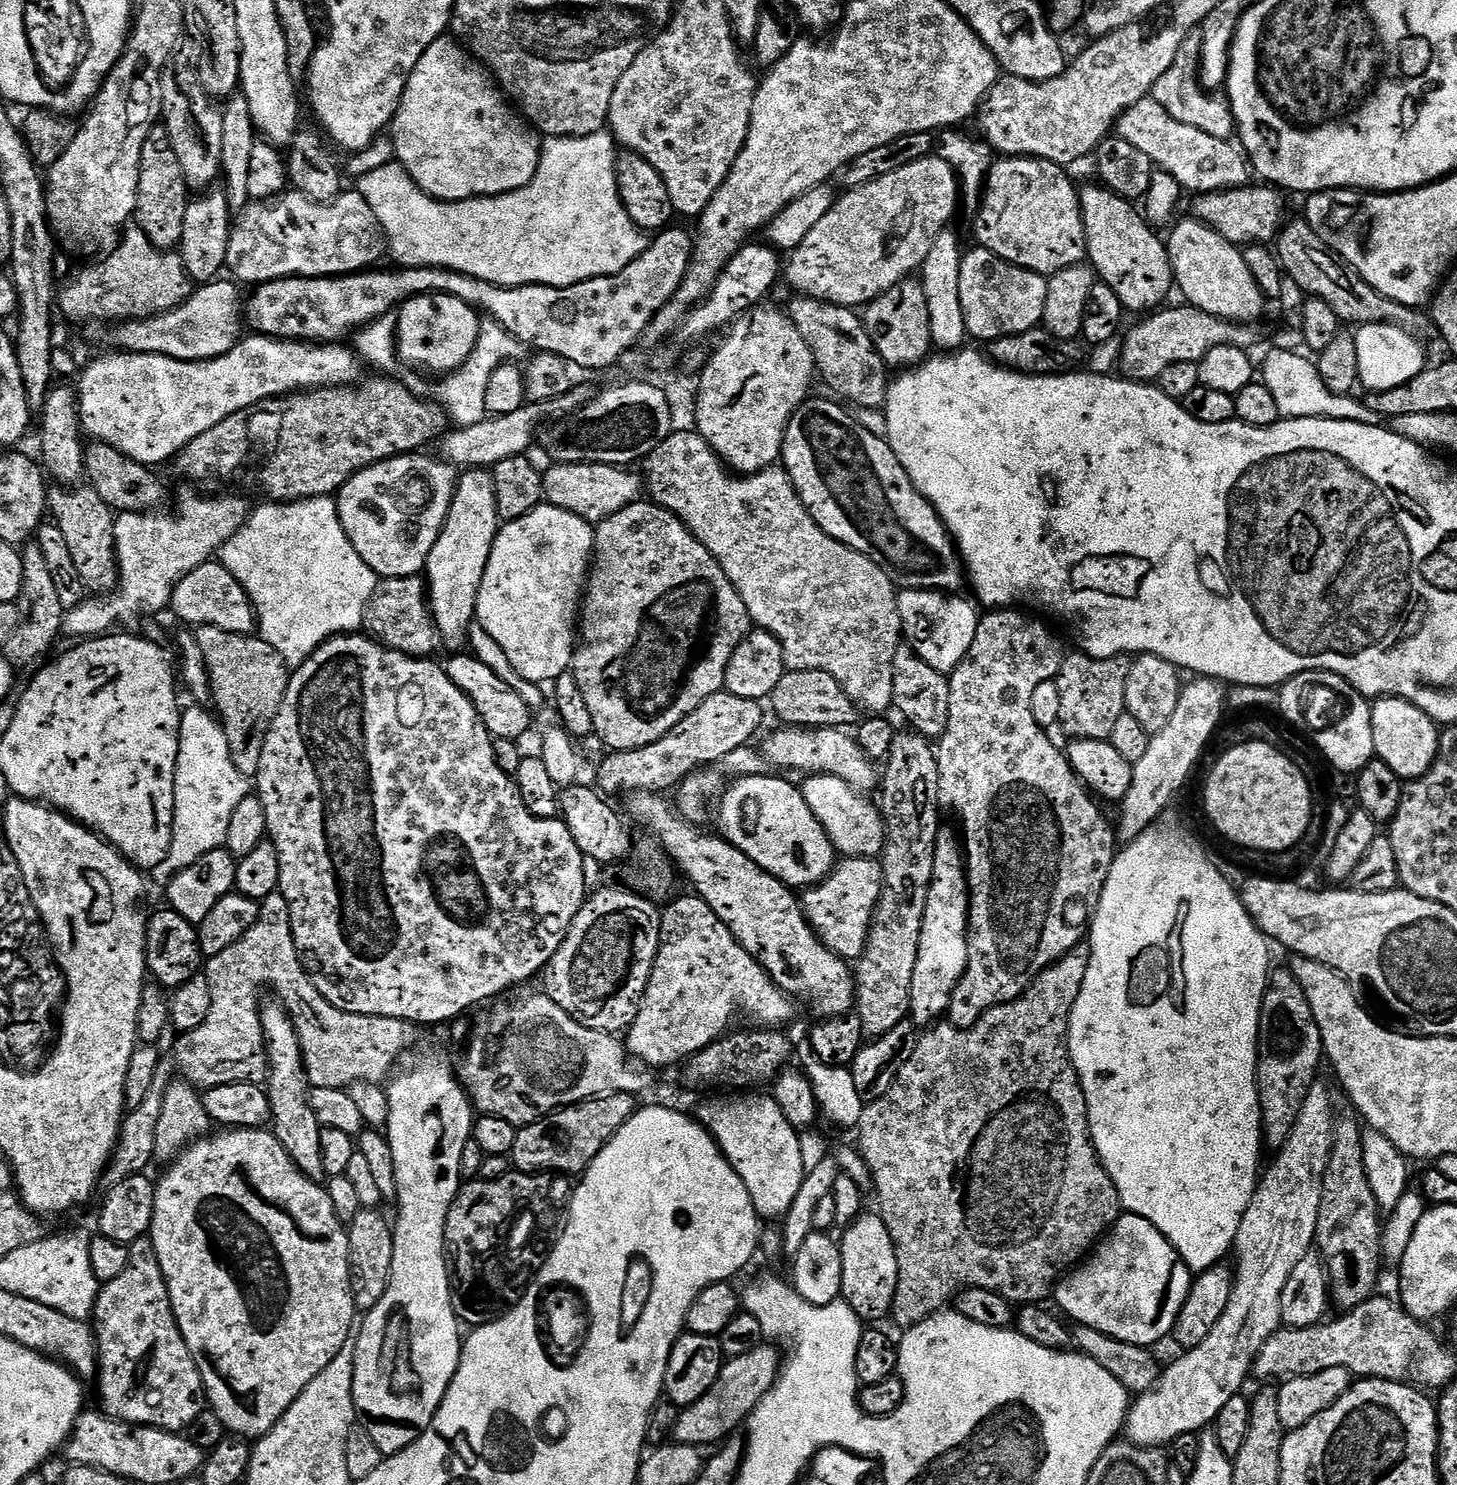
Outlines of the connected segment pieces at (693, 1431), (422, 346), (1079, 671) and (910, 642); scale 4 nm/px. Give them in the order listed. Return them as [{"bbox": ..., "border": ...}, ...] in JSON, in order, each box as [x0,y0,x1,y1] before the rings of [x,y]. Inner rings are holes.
[{"bbox":[671,1346,778,1446],"border":[[[761,1346],[750,1350],[750,1354],[731,1357],[718,1374],[714,1386],[710,1386],[710,1390],[706,1390],[706,1394],[702,1394],[698,1402],[680,1409],[680,1417],[674,1426],[671,1439],[678,1444],[695,1446],[716,1446],[727,1441],[735,1433],[732,1431],[747,1421],[762,1402],[762,1398],[766,1398],[766,1394],[774,1386],[778,1375],[778,1356],[776,1360],[775,1351],[777,1352],[775,1347]]]},{"bbox":[395,292,482,374],"border":[[[441,292],[413,296],[402,305],[398,313],[395,335],[399,357],[401,361],[409,360],[420,368],[429,368],[437,374],[452,373],[470,358],[478,342],[482,320],[477,309],[453,296]]]},{"bbox":[1054,654,1127,740],"border":[[[1083,654],[1065,655],[1060,673],[1054,677],[1058,686],[1058,724],[1073,740],[1106,740],[1110,730],[1126,711],[1127,655],[1094,658]]]},{"bbox":[898,588,978,674],"border":[[[909,588],[901,591],[898,596],[900,601],[900,626],[907,647],[911,648],[917,656],[921,656],[927,664],[934,666],[934,670],[945,674],[951,674],[962,662],[962,658],[970,650],[970,646],[976,637],[978,612],[975,612],[962,597],[963,595],[960,594],[949,594],[923,588]]]}]

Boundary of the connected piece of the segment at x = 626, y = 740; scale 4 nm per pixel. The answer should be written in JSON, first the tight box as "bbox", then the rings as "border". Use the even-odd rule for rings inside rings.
{"bbox":[571,502,750,752],"border":[[[637,502],[618,510],[618,514],[610,514],[602,523],[594,528],[594,555],[590,561],[591,571],[596,576],[596,604],[585,603],[582,608],[582,619],[578,624],[578,643],[572,654],[571,671],[576,673],[578,687],[582,689],[583,696],[586,697],[586,707],[594,718],[594,736],[612,752],[625,752],[634,750],[642,746],[650,746],[650,742],[658,742],[686,714],[690,714],[706,698],[710,698],[712,692],[721,691],[722,678],[726,674],[726,666],[730,662],[730,654],[747,638],[750,631],[750,621],[748,611],[730,578],[718,566],[714,554],[690,534],[690,530],[672,512],[667,512],[665,508],[659,508],[657,504],[651,502]],[[648,652],[656,652],[657,660],[651,660]]]}

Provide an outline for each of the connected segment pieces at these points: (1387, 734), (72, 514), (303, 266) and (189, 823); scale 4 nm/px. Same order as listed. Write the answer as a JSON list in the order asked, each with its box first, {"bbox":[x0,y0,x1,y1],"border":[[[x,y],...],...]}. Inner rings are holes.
[{"bbox":[1372,696,1440,782],"border":[[[1396,696],[1379,697],[1372,704],[1372,729],[1374,730],[1376,759],[1386,762],[1386,766],[1390,766],[1390,770],[1394,770],[1394,774],[1398,774],[1401,781],[1407,782],[1424,776],[1426,770],[1430,770],[1430,766],[1436,761],[1436,751],[1440,741],[1438,725],[1426,713],[1418,710],[1418,706],[1405,700],[1399,700]]]},{"bbox":[48,486,120,594],"border":[[[56,486],[48,493],[51,519],[62,530],[78,574],[87,591],[108,594],[120,583],[120,566],[116,563],[114,510],[90,486]]]},{"bbox":[226,190,385,286],"border":[[[288,190],[275,203],[252,202],[239,213],[228,239],[226,268],[237,276],[232,275],[241,285],[259,286],[271,280],[285,280],[287,276],[351,276],[354,272],[379,265],[376,263],[385,252],[384,231],[374,210],[370,210],[370,202],[366,202],[362,194],[344,190],[333,200],[319,204],[317,200],[310,200],[298,191]]]},{"bbox":[150,707,250,886],"border":[[[185,707],[180,713],[180,749],[174,770],[174,826],[170,850],[150,876],[166,886],[186,866],[194,866],[198,858],[210,854],[210,850],[224,847],[226,830],[230,830],[230,818],[238,802],[250,794],[249,777],[243,776],[230,758],[226,734],[219,721],[207,716],[203,707]]]}]

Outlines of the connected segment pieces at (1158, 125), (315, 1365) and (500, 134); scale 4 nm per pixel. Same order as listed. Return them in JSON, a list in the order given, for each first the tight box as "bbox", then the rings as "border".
[{"bbox":[1114,98,1250,194],"border":[[[1149,98],[1139,100],[1134,106],[1124,111],[1116,122],[1114,132],[1119,139],[1130,142],[1130,146],[1142,150],[1142,154],[1146,154],[1146,158],[1150,158],[1161,173],[1171,173],[1180,183],[1181,189],[1188,191],[1189,188],[1192,194],[1224,192],[1228,188],[1245,187],[1249,183],[1248,172],[1250,176],[1250,164],[1245,153],[1235,143],[1227,144],[1223,135],[1215,136],[1202,126],[1196,125],[1195,128],[1194,125],[1195,123],[1187,120],[1174,119],[1159,99]]]},{"bbox":[150,1128,358,1438],"border":[[[233,1128],[231,1130],[217,1131],[215,1134],[209,1134],[197,1140],[196,1143],[188,1145],[188,1147],[165,1168],[168,1169],[165,1170],[164,1177],[162,1177],[161,1180],[157,1179],[155,1181],[156,1193],[154,1194],[154,1218],[152,1219],[152,1227],[150,1229],[150,1239],[154,1246],[154,1250],[158,1254],[158,1266],[162,1266],[162,1274],[166,1278],[170,1302],[172,1303],[172,1309],[176,1315],[178,1326],[180,1327],[180,1333],[200,1371],[200,1377],[204,1383],[204,1394],[207,1403],[210,1405],[211,1411],[216,1412],[218,1418],[222,1418],[225,1429],[236,1438],[259,1438],[261,1436],[266,1436],[277,1427],[276,1423],[278,1423],[279,1420],[283,1421],[285,1417],[287,1417],[290,1406],[302,1393],[304,1393],[304,1389],[307,1388],[308,1383],[312,1381],[315,1376],[319,1376],[321,1372],[324,1372],[326,1366],[330,1366],[330,1362],[335,1356],[339,1356],[345,1351],[344,1343],[347,1342],[348,1335],[350,1335],[349,1340],[353,1335],[354,1324],[352,1328],[352,1319],[357,1319],[358,1313],[356,1311],[356,1298],[354,1295],[354,1273],[348,1258],[348,1234],[345,1225],[334,1214],[334,1206],[330,1202],[327,1191],[325,1191],[317,1181],[306,1178],[300,1173],[298,1166],[294,1166],[290,1154],[286,1154],[286,1150],[280,1145],[278,1138],[268,1130],[261,1130],[258,1128]]]},{"bbox":[391,34,542,200],"border":[[[448,34],[440,36],[426,49],[422,54],[422,58],[418,58],[418,66],[414,66],[414,70],[406,82],[406,90],[402,94],[398,110],[392,118],[391,132],[392,144],[396,147],[395,159],[405,168],[408,177],[416,183],[416,187],[422,189],[426,194],[430,194],[436,200],[469,200],[470,198],[497,196],[503,192],[518,190],[522,186],[526,186],[526,182],[530,182],[530,178],[534,178],[534,174],[538,170],[542,140],[536,129],[532,127],[527,119],[522,118],[521,113],[509,103],[495,79],[486,71],[484,65],[467,48],[461,46]]]}]

